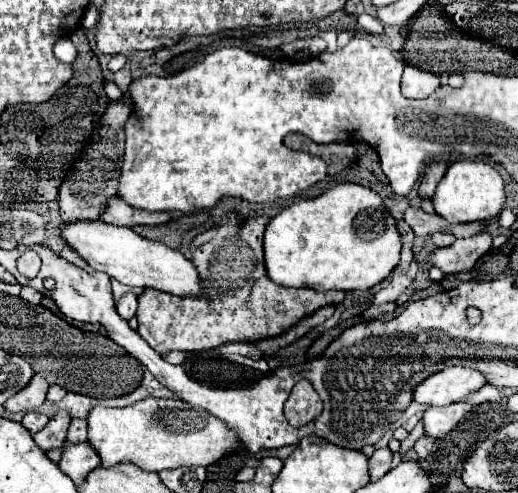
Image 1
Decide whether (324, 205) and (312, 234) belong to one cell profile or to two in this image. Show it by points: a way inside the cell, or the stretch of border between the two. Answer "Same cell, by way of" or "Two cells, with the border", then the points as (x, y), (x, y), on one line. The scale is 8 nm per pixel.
Same cell, by way of (317, 219)

